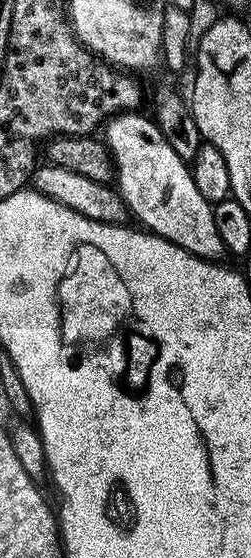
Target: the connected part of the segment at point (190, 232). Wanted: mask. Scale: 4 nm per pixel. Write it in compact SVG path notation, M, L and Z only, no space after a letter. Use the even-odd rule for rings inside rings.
M144 112L118 113L104 126L103 142L115 170L115 188L129 208L132 220L142 230L175 243L196 257L217 261L226 256L223 239L215 228L213 205L195 187L192 168L163 139L156 121ZM141 224L141 225L140 225Z

